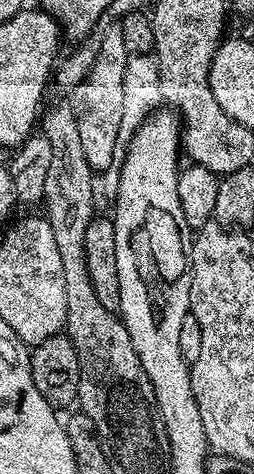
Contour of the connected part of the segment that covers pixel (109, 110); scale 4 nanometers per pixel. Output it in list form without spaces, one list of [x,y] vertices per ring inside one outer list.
[[[115,23],[105,29],[105,37],[101,37],[101,50],[97,53],[97,61],[93,61],[93,69],[69,92],[69,102],[73,109],[73,117],[77,117],[77,133],[81,137],[81,149],[85,152],[85,161],[89,161],[92,172],[103,171],[115,159],[115,146],[121,142],[121,116],[125,102],[125,65],[129,56],[125,49],[125,40],[121,38],[121,25]]]

